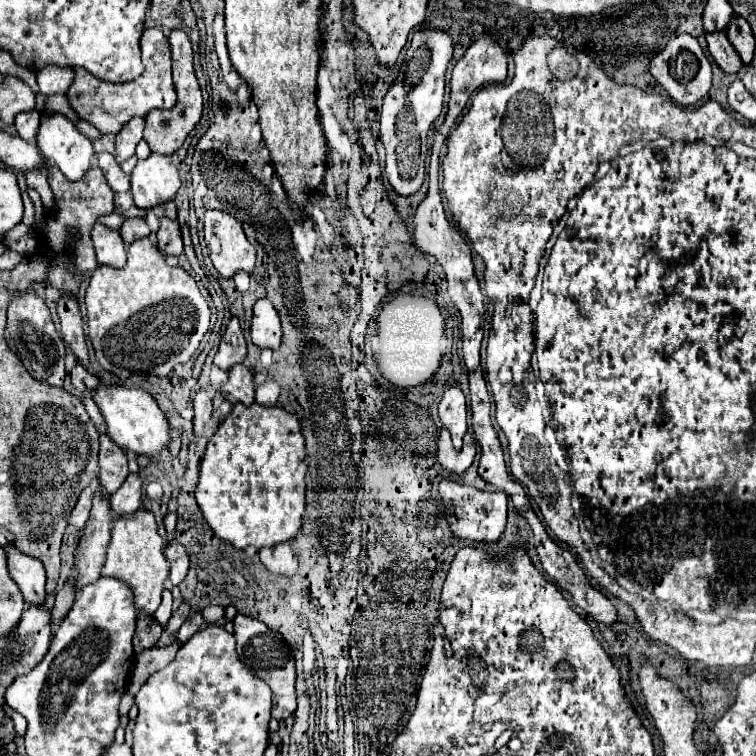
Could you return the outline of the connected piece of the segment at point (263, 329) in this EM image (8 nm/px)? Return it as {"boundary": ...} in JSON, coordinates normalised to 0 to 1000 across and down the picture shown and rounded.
{"boundary":[[[344,396],[336,401],[331,443],[333,443],[333,454],[339,459],[354,459],[354,462],[370,459],[370,451],[373,451],[370,422],[368,422],[362,403],[354,396]]]}

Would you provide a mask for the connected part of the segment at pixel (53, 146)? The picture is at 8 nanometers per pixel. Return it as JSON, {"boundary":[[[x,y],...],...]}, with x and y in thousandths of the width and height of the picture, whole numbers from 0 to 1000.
{"boundary":[[[82,152],[56,155],[48,187],[56,205],[66,216],[74,216],[93,239],[106,239],[122,221],[124,197],[119,184]]]}

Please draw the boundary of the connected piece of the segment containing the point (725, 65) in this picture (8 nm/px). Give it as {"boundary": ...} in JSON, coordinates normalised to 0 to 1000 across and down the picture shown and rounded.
{"boundary":[[[960,41],[955,44],[937,44],[934,46],[937,54],[937,67],[944,75],[947,86],[960,94],[960,97],[974,97],[981,89],[979,73],[974,70],[974,65],[968,62],[968,57],[960,49]]]}

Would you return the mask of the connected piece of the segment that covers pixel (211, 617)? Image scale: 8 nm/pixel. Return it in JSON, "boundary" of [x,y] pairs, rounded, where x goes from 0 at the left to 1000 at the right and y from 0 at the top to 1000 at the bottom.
{"boundary":[[[278,802],[265,808],[272,824],[284,824],[296,816],[296,804],[292,802]]]}

